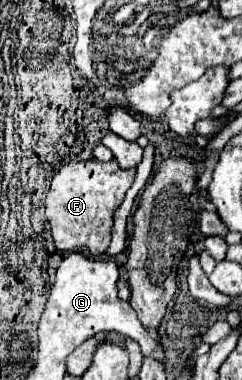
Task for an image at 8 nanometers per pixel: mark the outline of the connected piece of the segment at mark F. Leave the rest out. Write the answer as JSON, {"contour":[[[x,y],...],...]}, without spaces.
{"contour":[[[71,161],[63,165],[51,179],[45,197],[45,219],[51,225],[51,235],[57,251],[87,249],[91,255],[103,255],[111,241],[113,211],[121,205],[125,191],[135,179],[135,169],[121,169],[111,161]]]}

